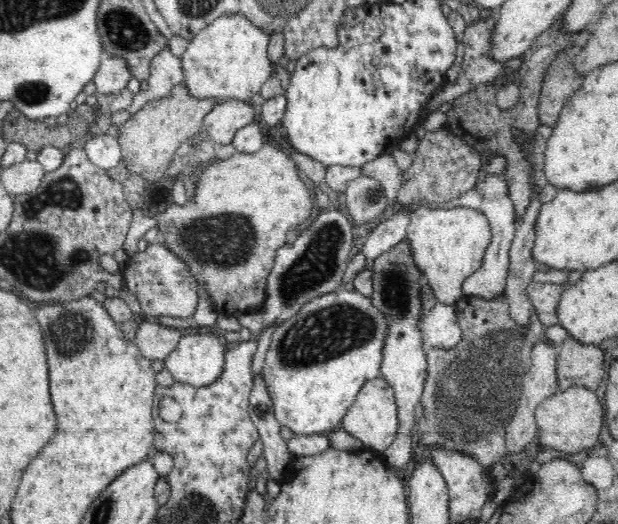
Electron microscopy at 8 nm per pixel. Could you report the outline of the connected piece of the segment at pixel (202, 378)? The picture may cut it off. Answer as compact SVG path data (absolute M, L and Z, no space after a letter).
M205 330L187 331L183 335L175 350L164 358L164 368L169 371L175 381L192 384L193 386L207 386L219 378L224 367L226 347L219 342L215 334L207 334Z

